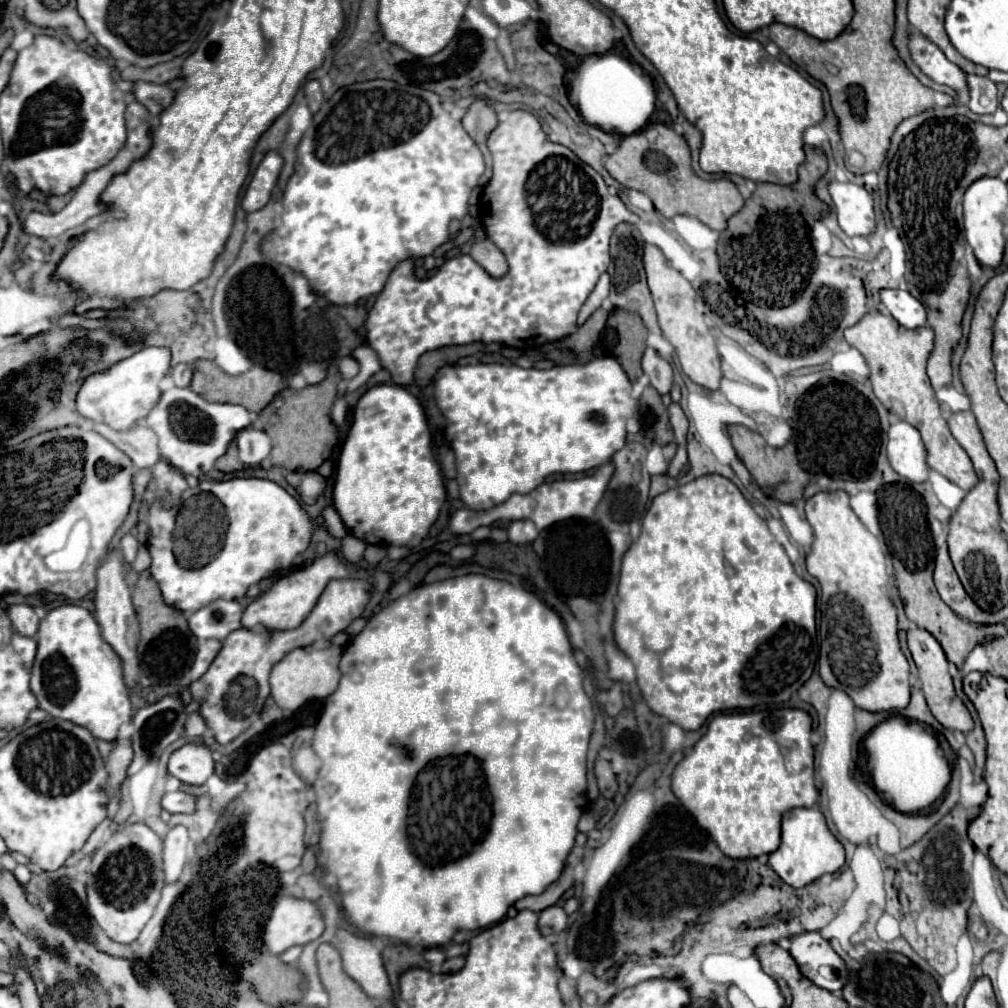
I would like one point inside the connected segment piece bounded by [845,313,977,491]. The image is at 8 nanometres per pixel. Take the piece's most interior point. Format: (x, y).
(897, 357)

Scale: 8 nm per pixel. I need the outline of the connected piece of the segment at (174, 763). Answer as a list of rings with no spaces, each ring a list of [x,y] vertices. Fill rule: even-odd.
[[[185,745],[171,755],[167,769],[185,785],[203,785],[213,775],[211,751],[205,745]]]

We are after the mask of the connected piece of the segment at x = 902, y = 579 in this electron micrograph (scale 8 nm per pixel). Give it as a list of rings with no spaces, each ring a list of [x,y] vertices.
[[[907,483],[885,485],[879,493],[879,509],[881,509],[881,529],[887,535],[889,553],[895,567],[895,577],[899,585],[899,593],[905,605],[905,615],[919,629],[929,631],[939,645],[943,647],[947,659],[957,667],[963,667],[969,653],[983,643],[989,643],[999,637],[999,633],[985,633],[981,627],[969,625],[969,621],[961,621],[955,613],[945,609],[941,597],[933,589],[933,565],[935,565],[935,545],[927,523],[927,507],[923,497]]]

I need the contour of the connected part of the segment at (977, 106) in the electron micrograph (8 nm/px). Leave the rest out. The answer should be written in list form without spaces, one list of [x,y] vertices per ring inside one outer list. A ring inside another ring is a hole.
[[[967,75],[969,77],[969,109],[973,113],[995,113],[999,107],[997,99],[997,87],[989,77],[979,77],[979,75]]]

